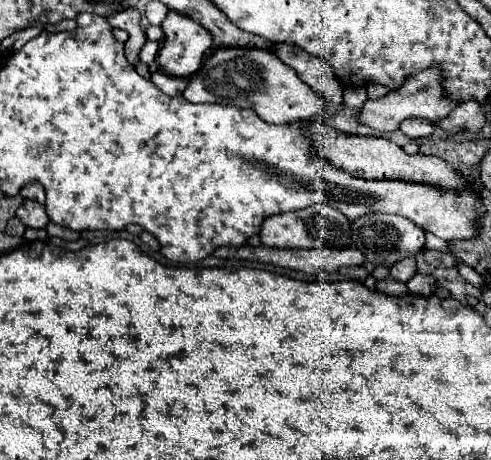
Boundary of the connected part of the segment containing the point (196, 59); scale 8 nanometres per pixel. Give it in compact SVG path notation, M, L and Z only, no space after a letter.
M171 12L163 20L163 48L157 54L157 64L163 72L179 78L189 78L201 66L203 54L213 46L211 34L191 18Z

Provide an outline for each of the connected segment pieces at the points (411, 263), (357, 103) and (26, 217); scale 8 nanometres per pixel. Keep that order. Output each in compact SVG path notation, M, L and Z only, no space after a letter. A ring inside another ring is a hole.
M405 258L405 260L397 262L391 268L391 276L397 278L397 280L401 280L401 282L407 282L413 274L415 274L415 258Z
M365 86L349 88L344 90L344 102L350 108L359 109L367 101L367 91Z
M23 200L23 204L17 208L17 218L29 228L45 228L49 222L43 204L37 200Z

